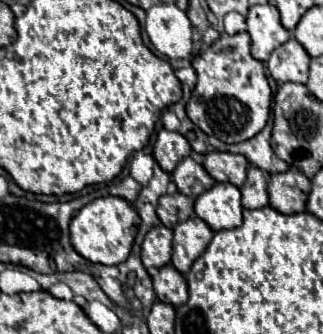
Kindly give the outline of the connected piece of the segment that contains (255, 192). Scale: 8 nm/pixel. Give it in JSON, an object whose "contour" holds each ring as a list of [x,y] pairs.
{"contour":[[[250,166],[248,178],[244,186],[240,188],[242,192],[242,206],[244,208],[262,208],[268,204],[268,190],[266,190],[266,172]]]}

